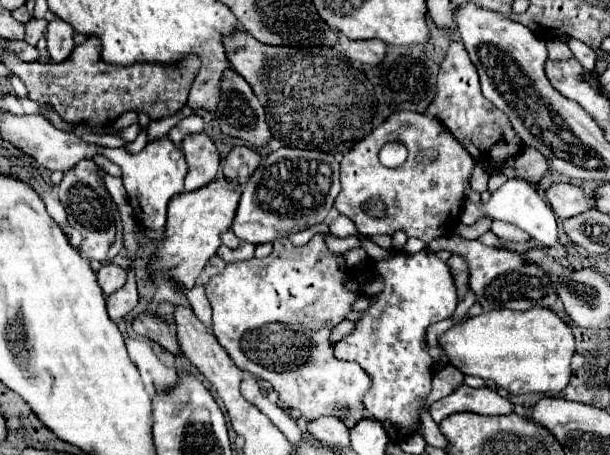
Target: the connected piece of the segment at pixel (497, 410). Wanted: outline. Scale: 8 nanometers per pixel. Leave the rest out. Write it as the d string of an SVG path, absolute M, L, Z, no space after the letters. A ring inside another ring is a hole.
M461 385L461 389L455 393L431 405L431 417L435 423L441 423L445 417L461 411L479 415L507 415L513 411L513 405L489 385L483 385L479 389Z

